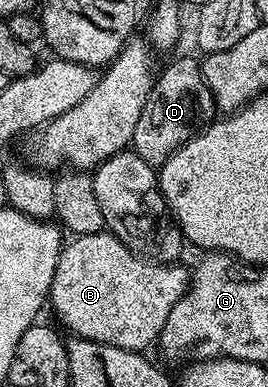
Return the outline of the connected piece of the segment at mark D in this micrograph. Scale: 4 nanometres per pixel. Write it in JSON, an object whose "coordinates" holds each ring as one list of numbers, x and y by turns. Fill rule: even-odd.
{"coordinates":[[179,58,158,71,141,120,137,120,137,128,131,137,133,153,141,156,145,164,156,168,164,166,168,156,200,133,216,114,215,97,205,80,202,65,191,58]]}

